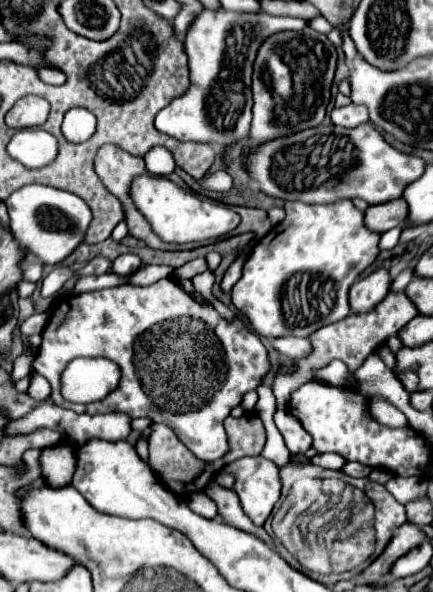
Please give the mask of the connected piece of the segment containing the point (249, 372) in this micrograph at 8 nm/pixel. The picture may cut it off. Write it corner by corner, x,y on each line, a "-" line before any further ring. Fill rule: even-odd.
172,278
158,280
150,286
116,286
96,292
86,292
78,296
66,296
60,300
42,330
42,344
34,360
34,370
44,376
52,386
52,400
62,408
72,408
74,412
98,414
98,412
124,412
132,418
150,416
156,424
166,424
176,432
176,436
194,452
202,462
216,462
228,448
226,430
222,426
224,418
242,402
248,390
256,390
264,374
270,372
268,350
256,334
252,334
240,318
228,324
212,306
198,306
188,294
184,294
-
202,352
202,374
188,374
194,366
194,356
-
78,356
104,356
122,368
120,384
106,400
94,404
72,404
60,394
60,376
72,358

